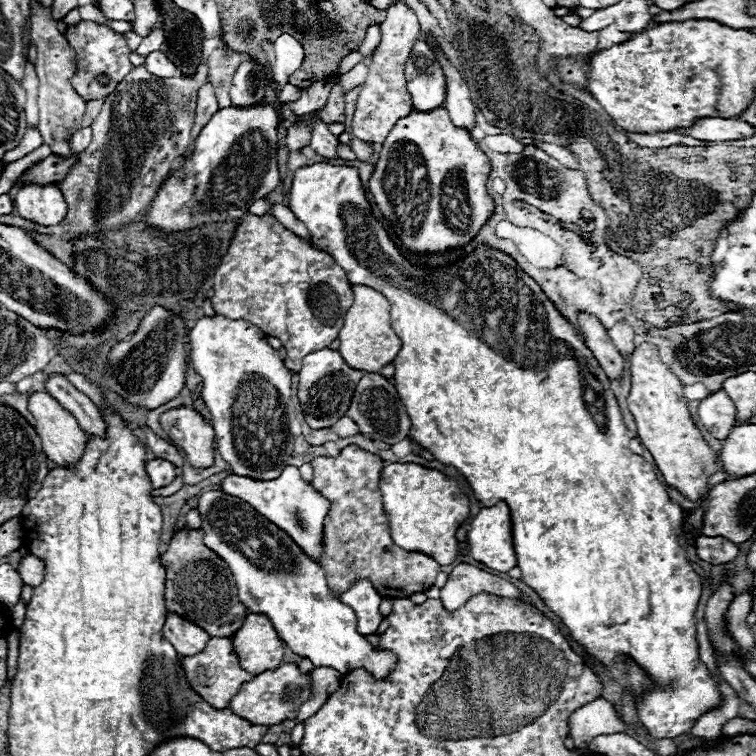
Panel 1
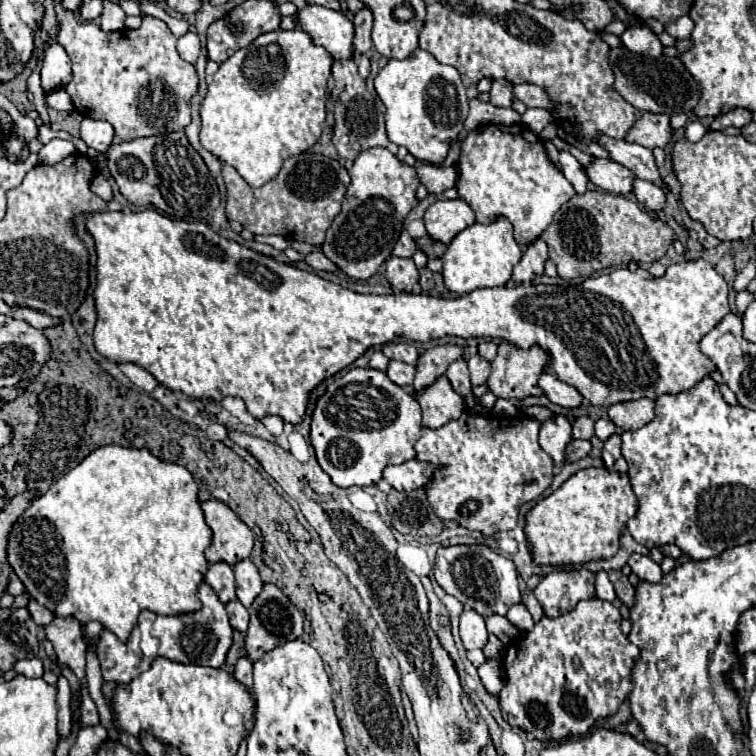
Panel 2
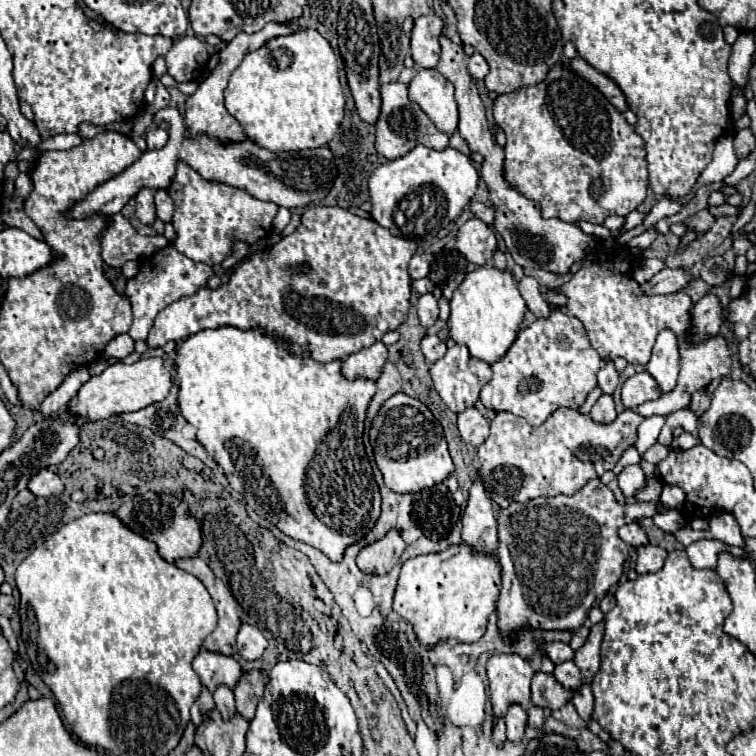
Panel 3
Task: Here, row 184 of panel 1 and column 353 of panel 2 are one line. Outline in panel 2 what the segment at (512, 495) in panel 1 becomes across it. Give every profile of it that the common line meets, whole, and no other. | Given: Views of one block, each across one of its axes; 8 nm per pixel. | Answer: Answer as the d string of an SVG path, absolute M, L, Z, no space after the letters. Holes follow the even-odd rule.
M142 210L142 212L94 212L88 222L88 232L94 236L96 242L96 252L98 252L98 286L94 292L96 298L96 310L98 310L98 322L94 328L94 346L100 356L108 358L110 362L116 364L138 364L144 370L148 370L162 386L170 390L180 390L188 398L196 400L214 400L222 402L224 396L236 396L242 398L246 404L246 410L256 418L262 420L264 416L280 416L284 422L290 424L300 424L304 418L304 412L308 408L308 392L312 392L324 378L334 376L336 372L344 370L350 366L354 360L358 360L368 348L372 346L382 346L392 342L394 338L406 338L412 342L430 342L436 338L444 336L458 336L458 338L500 338L506 342L512 342L520 348L530 348L538 344L540 348L548 350L550 354L550 368L556 372L556 376L574 386L592 406L600 408L610 408L612 404L618 402L628 402L628 400L638 400L638 398L650 398L656 400L660 394L678 394L682 390L690 390L696 386L698 380L708 376L714 370L714 364L700 352L698 342L702 336L706 336L728 312L728 284L726 280L706 262L706 260L682 260L678 264L668 266L666 274L662 278L654 278L648 270L638 268L636 272L630 272L628 268L618 268L610 274L586 278L580 284L570 284L570 286L516 286L516 288L478 288L470 294L458 296L458 298L434 298L426 294L386 294L386 296L374 296L374 294L358 294L348 288L342 288L334 282L328 282L320 278L318 274L294 268L290 264L276 262L268 256L256 254L254 250L240 246L234 240L226 240L214 230L210 230L202 222L186 222L186 220L176 220L162 216L156 210Z

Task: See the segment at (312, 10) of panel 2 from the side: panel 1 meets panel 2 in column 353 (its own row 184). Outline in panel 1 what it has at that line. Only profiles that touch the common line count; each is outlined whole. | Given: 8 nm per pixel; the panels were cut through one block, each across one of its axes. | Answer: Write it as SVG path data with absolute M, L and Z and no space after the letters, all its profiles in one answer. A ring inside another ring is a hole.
M24 184L18 190L14 202L18 216L42 226L60 224L68 212L68 204L56 184Z

